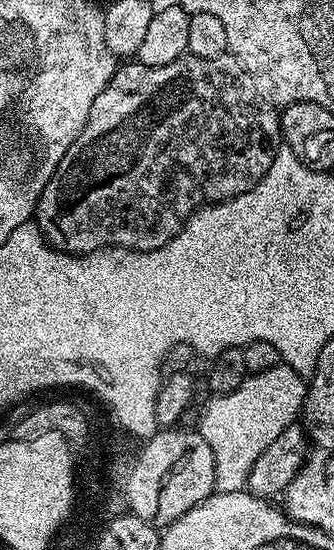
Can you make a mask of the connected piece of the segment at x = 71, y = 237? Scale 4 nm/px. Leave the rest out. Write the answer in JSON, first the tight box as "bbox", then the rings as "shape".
{"bbox":[36,55,282,253],"shape":[[[189,55],[180,59],[172,59],[172,63],[164,63],[164,67],[148,67],[137,63],[122,63],[117,66],[112,79],[96,95],[96,103],[92,103],[92,111],[88,111],[88,123],[84,123],[84,131],[76,135],[72,147],[60,159],[60,167],[48,179],[44,191],[38,200],[36,210],[36,224],[49,245],[59,249],[61,253],[95,253],[103,247],[117,247],[119,249],[135,249],[147,253],[153,249],[164,247],[182,230],[182,224],[192,216],[194,210],[203,205],[212,205],[216,201],[227,201],[260,183],[272,167],[272,159],[277,155],[282,141],[282,127],[280,113],[269,101],[265,101],[256,87],[256,83],[246,74],[242,64],[233,55],[223,55],[212,59],[200,59]]]}

